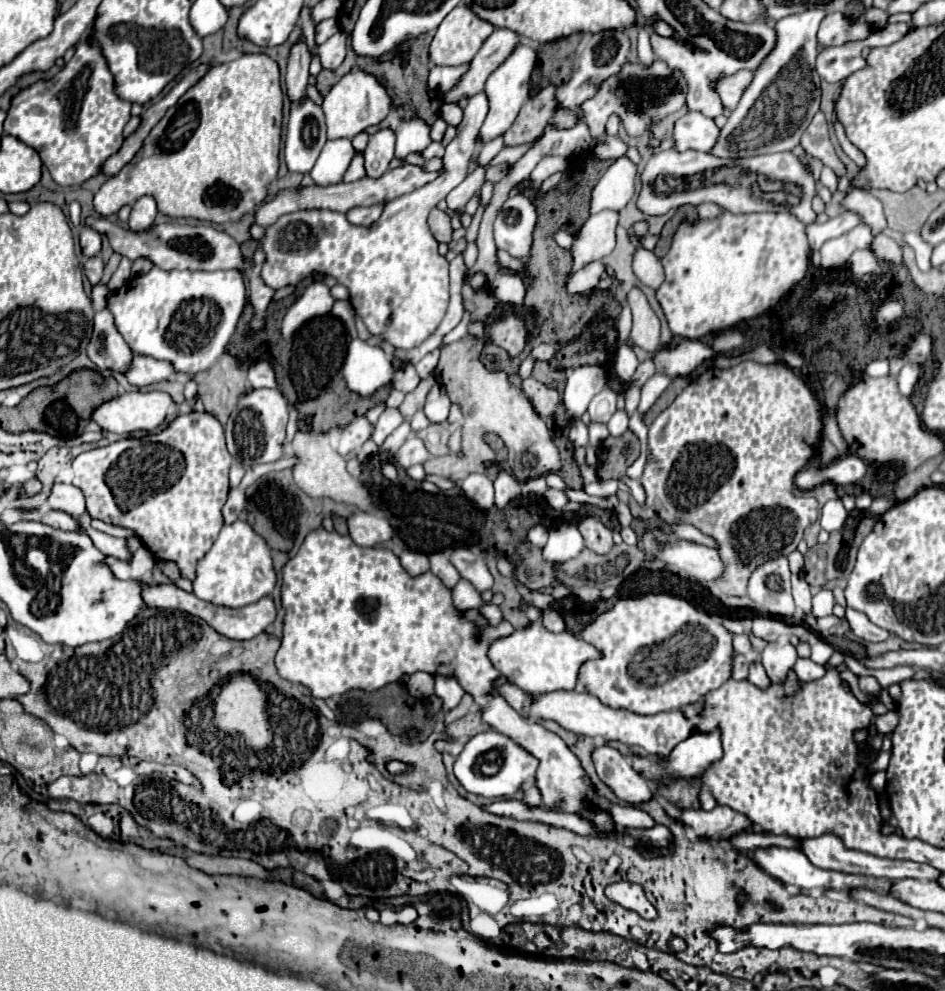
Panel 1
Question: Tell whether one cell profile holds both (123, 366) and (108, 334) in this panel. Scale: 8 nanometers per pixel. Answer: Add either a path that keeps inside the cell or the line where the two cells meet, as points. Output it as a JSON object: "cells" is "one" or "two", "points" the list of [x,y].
{"cells":"one","points":[[112,350]]}

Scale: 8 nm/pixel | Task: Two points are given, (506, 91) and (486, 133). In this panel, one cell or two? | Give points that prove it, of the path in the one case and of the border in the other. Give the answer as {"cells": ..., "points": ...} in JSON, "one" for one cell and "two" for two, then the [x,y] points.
{"cells":"one","points":[[502,113]]}

